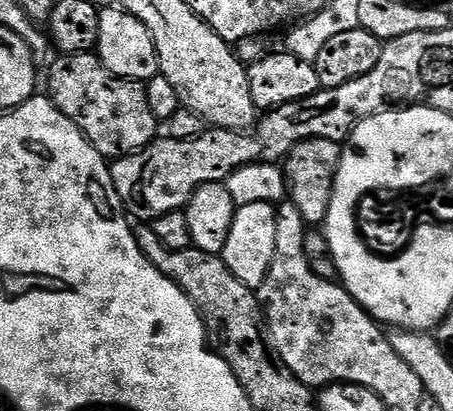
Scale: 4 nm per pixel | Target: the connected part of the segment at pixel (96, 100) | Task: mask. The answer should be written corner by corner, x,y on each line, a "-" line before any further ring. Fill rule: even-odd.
97,52
58,55
48,76
50,102
76,123
102,157
127,157
155,140
154,132
160,129
160,123
152,115
152,107
148,107
145,84
117,77
102,65

